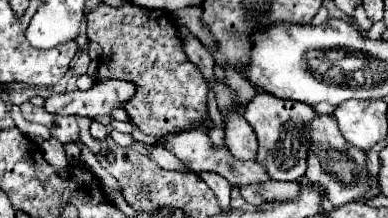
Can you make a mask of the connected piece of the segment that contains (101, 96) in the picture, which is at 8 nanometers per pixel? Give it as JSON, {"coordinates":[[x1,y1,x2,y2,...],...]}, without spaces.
{"coordinates":[[123,80,95,82,91,90,75,90,65,94,51,94,45,100,45,110,61,116,107,116,113,108,121,108,135,94,135,86]]}

